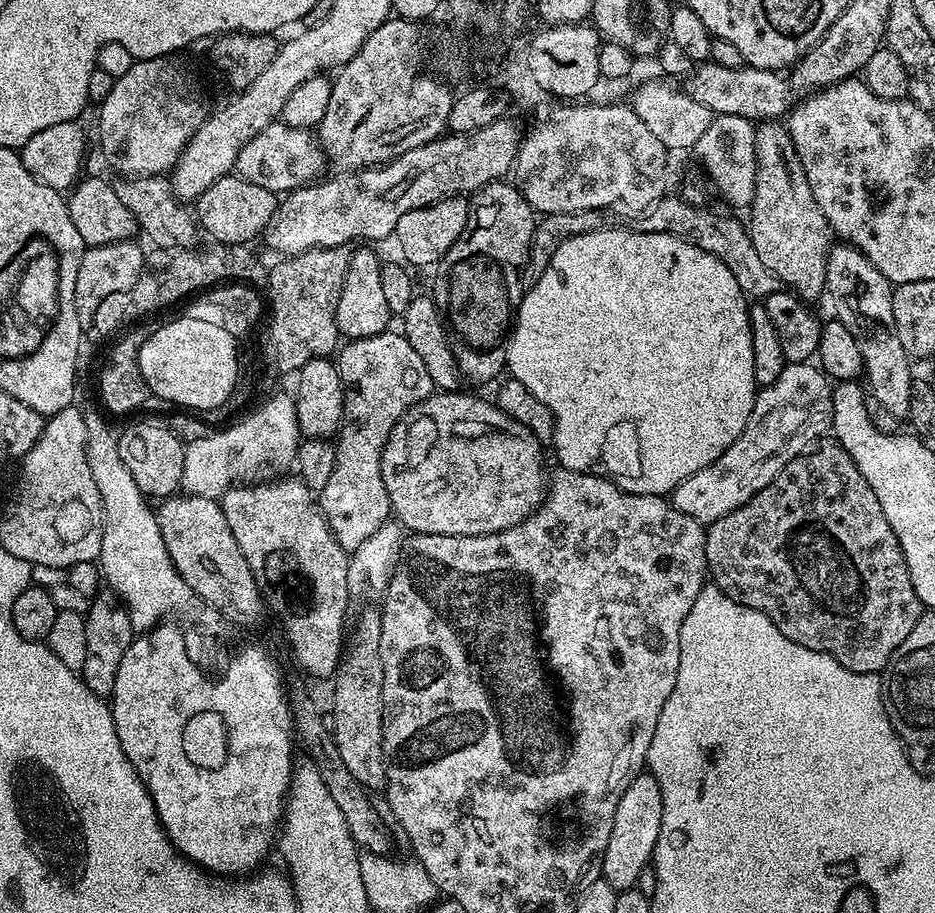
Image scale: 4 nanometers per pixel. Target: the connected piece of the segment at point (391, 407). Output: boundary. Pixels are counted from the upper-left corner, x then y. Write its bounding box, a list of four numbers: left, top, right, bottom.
[318,331,434,554]

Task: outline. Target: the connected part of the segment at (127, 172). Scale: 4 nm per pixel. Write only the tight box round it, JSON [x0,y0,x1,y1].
[98,57,208,178]

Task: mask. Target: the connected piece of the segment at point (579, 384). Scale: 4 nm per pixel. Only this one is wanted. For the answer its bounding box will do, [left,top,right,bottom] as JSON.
[506,226,758,497]

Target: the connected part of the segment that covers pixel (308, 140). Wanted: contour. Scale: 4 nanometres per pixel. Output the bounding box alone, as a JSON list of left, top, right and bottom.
[235,122,326,194]

